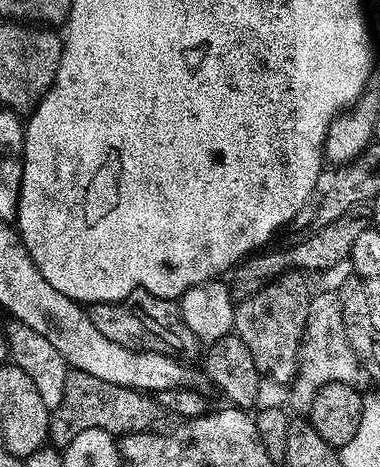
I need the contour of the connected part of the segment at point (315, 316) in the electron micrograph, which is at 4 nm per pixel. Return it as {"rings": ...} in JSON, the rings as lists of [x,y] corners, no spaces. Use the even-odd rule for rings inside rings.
{"rings":[[[337,291],[322,292],[311,295],[308,306],[308,322],[306,333],[302,335],[302,350],[298,354],[298,373],[289,385],[290,400],[294,403],[295,413],[309,413],[312,398],[324,386],[329,384],[359,383],[360,365],[352,346],[348,342],[348,334],[344,334],[344,318],[340,310]]]}

